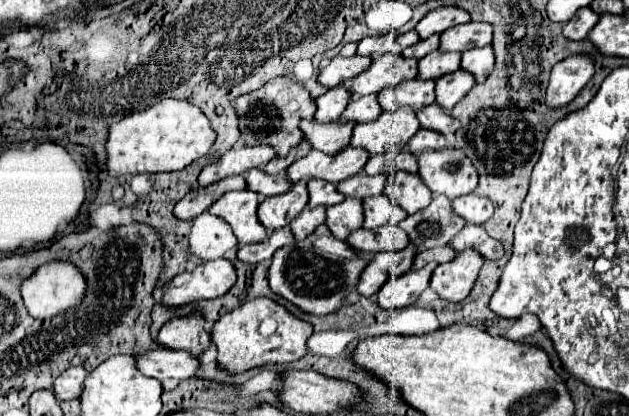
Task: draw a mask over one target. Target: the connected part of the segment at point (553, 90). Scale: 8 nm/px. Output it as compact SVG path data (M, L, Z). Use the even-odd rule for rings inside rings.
M586 55L568 57L556 63L546 89L546 105L550 109L560 109L568 105L592 79L592 75L594 75L594 65L592 59Z

